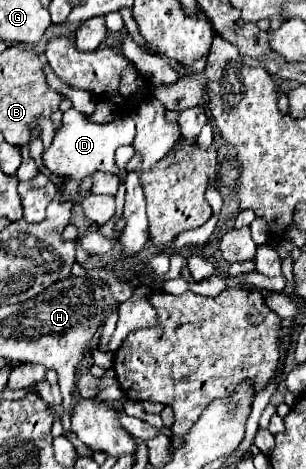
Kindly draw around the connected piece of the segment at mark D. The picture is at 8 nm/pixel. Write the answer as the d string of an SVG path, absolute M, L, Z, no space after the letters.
M70 108L70 110L64 112L62 128L56 132L52 146L48 150L44 150L42 160L44 160L44 164L50 172L56 172L60 176L70 178L70 182L66 182L62 186L64 188L64 198L70 198L72 202L78 202L80 194L76 192L76 182L86 178L86 176L92 176L96 170L116 174L114 150L122 144L132 144L134 134L136 134L136 128L134 128L134 120L130 116L118 116L114 122L94 124L94 122L88 122L82 116L82 112L78 112L76 108Z

